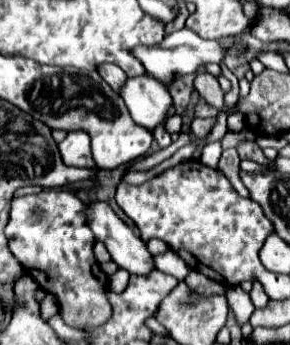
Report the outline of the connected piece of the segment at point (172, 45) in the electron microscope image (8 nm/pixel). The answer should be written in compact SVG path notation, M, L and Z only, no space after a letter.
M181 28L169 36L165 36L163 44L159 44L157 48L135 48L133 54L145 64L145 68L157 76L161 82L167 82L173 74L179 74L179 76L185 76L189 72L197 72L201 66L209 64L209 62L221 62L225 56L241 56L247 52L247 46L245 44L233 44L229 48L223 48L217 44L217 40L205 40L205 38L199 38L195 32L191 32L189 28Z

